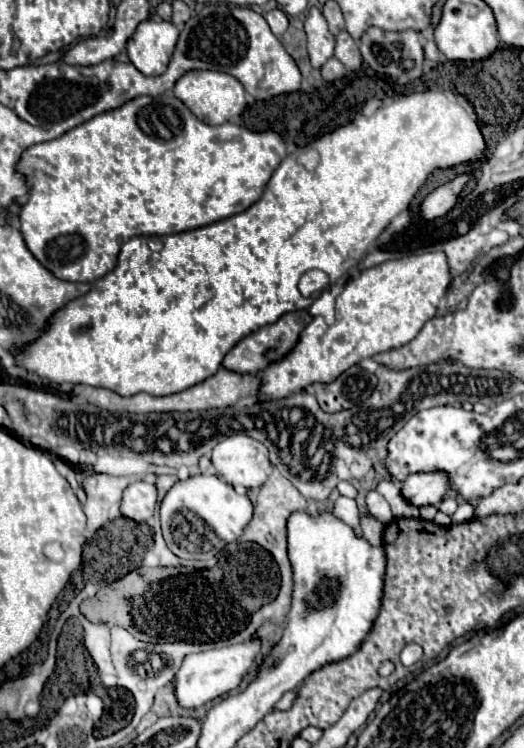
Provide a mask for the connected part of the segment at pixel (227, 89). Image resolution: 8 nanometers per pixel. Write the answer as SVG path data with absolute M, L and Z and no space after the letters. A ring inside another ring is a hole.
M189 71L175 83L173 93L183 103L187 103L187 107L191 107L191 113L197 119L203 119L203 123L209 125L227 123L231 117L241 115L243 109L247 107L243 85L233 75L221 71Z

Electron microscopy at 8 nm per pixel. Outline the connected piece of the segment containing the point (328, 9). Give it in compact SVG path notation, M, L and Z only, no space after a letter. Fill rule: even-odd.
M327 1L327 3L323 5L323 15L325 15L325 19L327 19L327 23L329 23L329 31L331 31L333 35L339 35L339 31L345 29L343 13L341 13L341 9L339 9L339 5L337 5L335 1Z

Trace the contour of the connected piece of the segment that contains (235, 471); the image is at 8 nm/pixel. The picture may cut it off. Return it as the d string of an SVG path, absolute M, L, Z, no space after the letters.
M243 433L223 439L211 461L227 483L243 487L261 487L271 469L267 447Z

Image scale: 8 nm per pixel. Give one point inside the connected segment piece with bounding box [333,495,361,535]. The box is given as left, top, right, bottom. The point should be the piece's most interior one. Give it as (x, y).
(345, 509)

